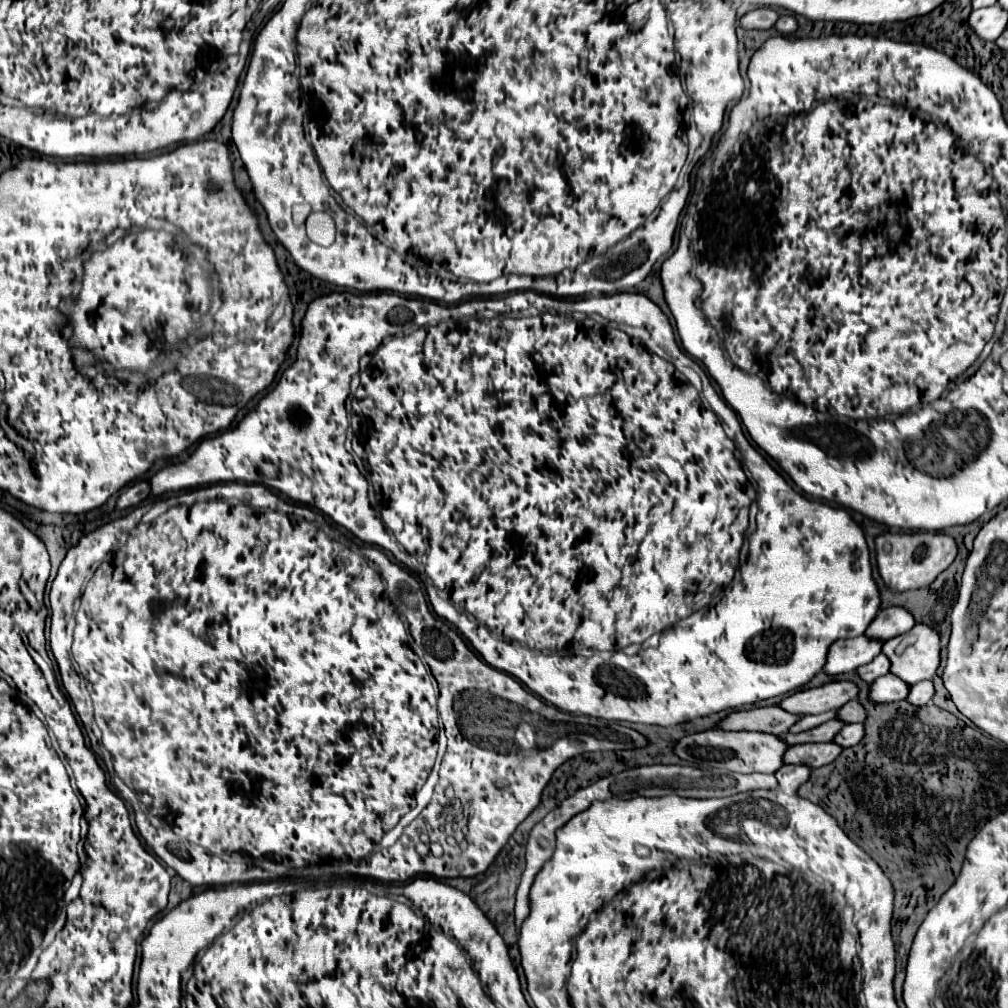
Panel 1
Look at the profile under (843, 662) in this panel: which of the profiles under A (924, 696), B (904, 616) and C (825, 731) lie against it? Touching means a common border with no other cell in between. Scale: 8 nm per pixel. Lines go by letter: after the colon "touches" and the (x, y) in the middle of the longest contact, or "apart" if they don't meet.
A: apart
B: touches (874, 637)
C: apart

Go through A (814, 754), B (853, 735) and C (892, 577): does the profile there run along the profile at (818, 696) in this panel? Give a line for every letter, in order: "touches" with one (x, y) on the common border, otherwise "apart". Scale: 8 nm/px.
A: apart
B: apart
C: apart

